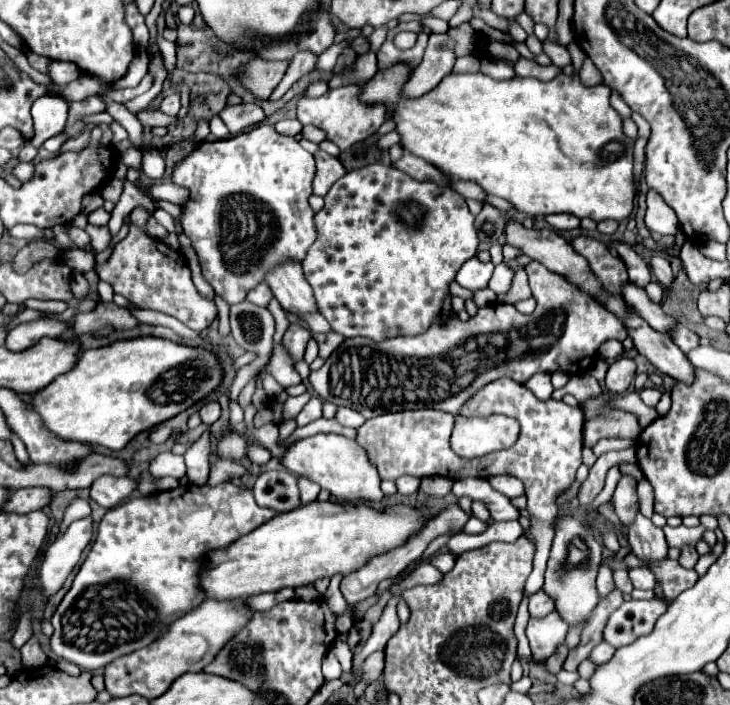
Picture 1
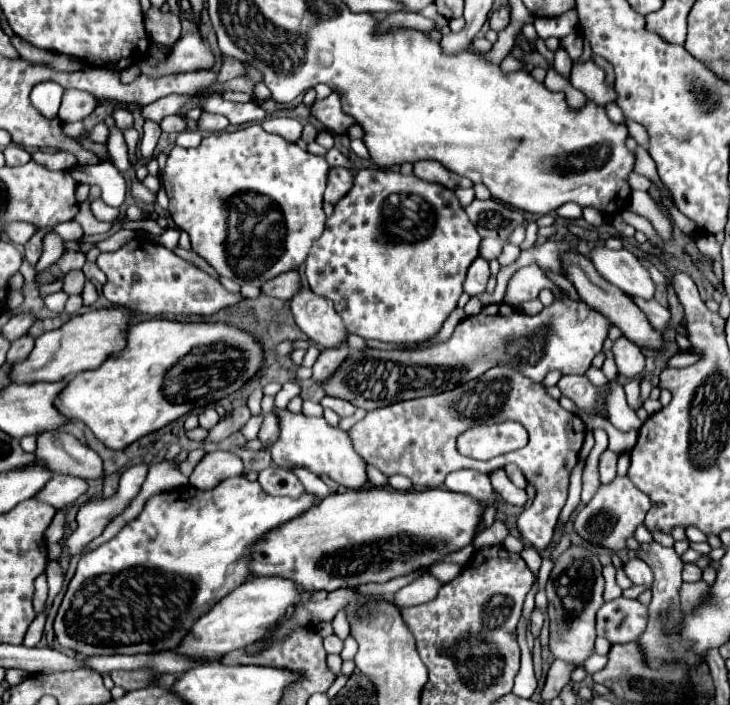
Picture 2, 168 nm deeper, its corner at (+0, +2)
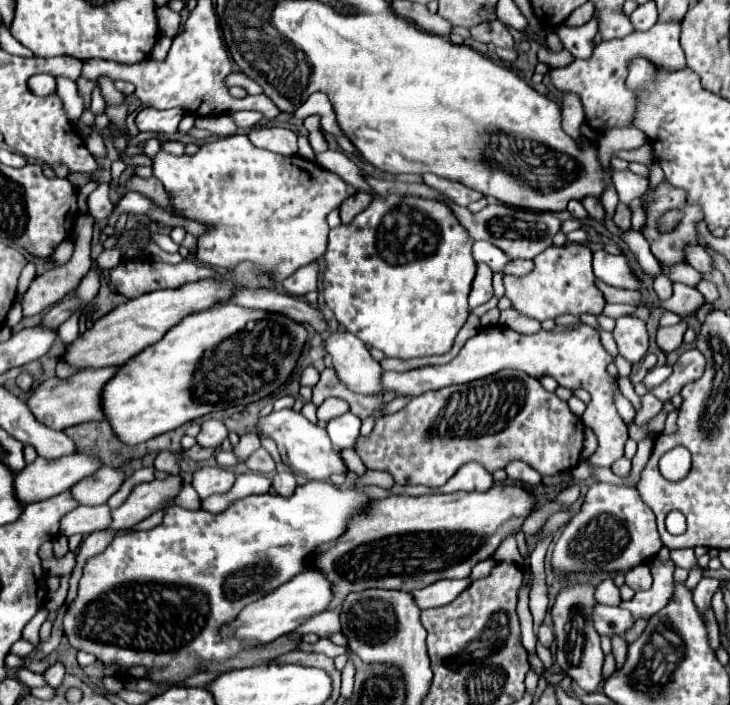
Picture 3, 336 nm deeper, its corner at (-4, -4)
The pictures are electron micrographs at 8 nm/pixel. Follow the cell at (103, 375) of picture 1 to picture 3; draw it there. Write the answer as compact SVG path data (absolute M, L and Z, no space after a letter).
M223 303L203 313L193 313L171 331L167 331L167 335L159 343L145 347L139 355L121 365L121 369L105 385L105 391L101 395L105 417L123 443L137 445L161 433L173 431L207 413L227 407L247 407L259 399L273 395L287 383L297 359L301 357L305 341L305 325L283 317L281 313L245 309L235 303Z

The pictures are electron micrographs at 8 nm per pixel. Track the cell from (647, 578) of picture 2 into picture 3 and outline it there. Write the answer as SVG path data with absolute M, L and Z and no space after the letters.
M641 563L639 567L633 567L625 573L625 585L629 585L633 591L643 591L651 587L651 569L647 563Z

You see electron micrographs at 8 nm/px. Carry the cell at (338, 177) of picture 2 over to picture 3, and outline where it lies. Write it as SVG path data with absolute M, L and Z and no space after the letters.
M359 191L359 195L353 195L351 199L343 201L343 205L339 207L339 211L341 211L341 221L343 221L343 223L351 223L351 219L353 219L355 215L359 215L369 203L371 203L371 195L369 195L369 193L363 193L363 191Z

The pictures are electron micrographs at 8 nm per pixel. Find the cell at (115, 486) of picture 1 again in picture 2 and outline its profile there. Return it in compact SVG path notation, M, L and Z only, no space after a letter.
M41 433L37 437L37 457L49 463L53 471L61 471L67 475L75 475L81 479L103 479L103 461L101 457L89 449L87 445L81 445L75 437L67 433Z

